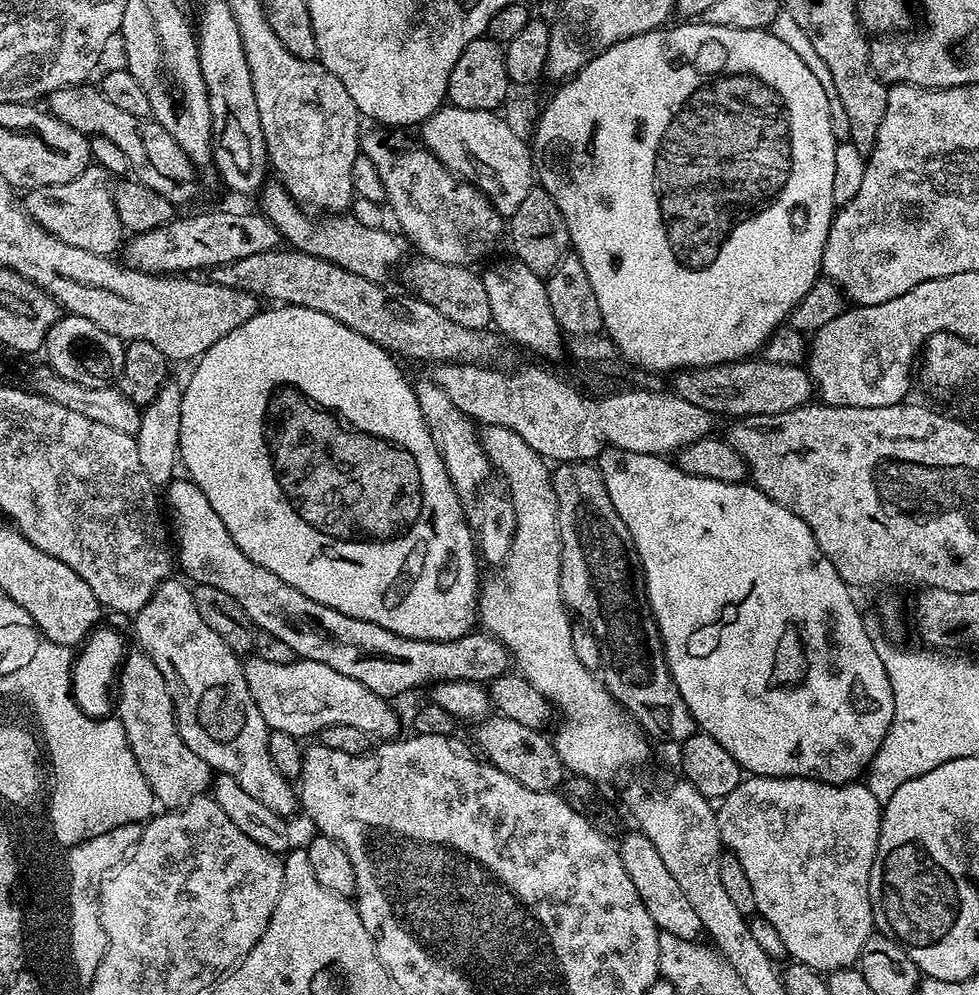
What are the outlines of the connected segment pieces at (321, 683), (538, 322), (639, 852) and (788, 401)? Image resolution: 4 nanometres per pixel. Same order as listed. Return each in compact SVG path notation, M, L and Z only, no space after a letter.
M258 655L243 661L246 686L271 731L282 731L297 738L320 733L326 726L355 726L370 738L380 742L395 740L401 735L400 716L391 708L389 701L383 696L374 694L362 682L354 682L354 678L346 678L346 674L338 674L338 670L330 670L322 662L293 658L290 662L266 662Z
M500 260L493 268L483 269L486 298L490 298L490 314L495 331L501 337L513 340L548 360L560 360L566 356L566 336L560 331L558 318L550 310L550 294L546 294L545 277L534 274L530 266L521 260Z
M638 830L631 831L625 831L619 837L618 847L622 866L626 866L626 874L630 874L630 882L634 882L634 890L638 890L642 906L646 906L650 918L654 918L661 932L669 932L683 940L696 940L702 932L698 914L694 914L686 894L682 894L677 880L671 876L670 869L663 864L654 842L650 842L650 838L646 838L646 834Z
M763 358L736 360L733 364L715 364L709 368L686 368L675 373L675 395L686 398L690 406L702 406L702 410L712 413L713 417L747 418L750 416L773 416L789 412L795 408L803 408L814 396L814 385L805 367L782 366Z

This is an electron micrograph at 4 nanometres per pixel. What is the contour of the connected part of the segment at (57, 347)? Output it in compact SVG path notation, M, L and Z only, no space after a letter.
M71 314L61 315L44 339L47 363L51 368L62 378L91 388L106 388L119 381L124 366L124 346L125 341L102 330L102 326L94 326L90 318Z

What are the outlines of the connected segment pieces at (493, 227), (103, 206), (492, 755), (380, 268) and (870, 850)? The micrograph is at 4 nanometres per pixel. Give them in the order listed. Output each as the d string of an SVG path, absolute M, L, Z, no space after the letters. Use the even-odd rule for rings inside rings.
M365 131L360 137L360 150L377 167L378 176L385 186L386 204L400 223L399 231L417 248L420 256L429 256L438 262L450 262L465 266L476 266L496 248L500 235L505 235L506 220L501 216L491 200L476 187L475 183L462 182L461 177L451 172L436 155L423 146L417 148L391 148L380 132Z
M89 166L78 178L70 178L70 182L34 188L25 196L28 197L23 197L22 203L28 215L63 244L106 257L121 251L126 233L118 216L113 177L104 168Z
M499 714L489 715L475 725L476 740L485 752L487 763L492 764L502 774L510 774L514 782L522 782L522 786L530 786L530 790L554 792L563 785L566 769L558 758L556 745L538 728L522 726L522 722L514 722L514 718L506 718Z
M279 182L265 183L258 193L258 199L259 211L280 231L288 244L292 243L289 245L295 251L328 260L342 266L342 270L350 270L367 280L387 281L388 267L396 263L399 265L409 255L409 241L395 231L388 232L387 227L362 226L362 222L358 222L358 218L351 214L324 214L319 217L321 220L307 216L312 214L297 204L296 199Z
M754 776L741 779L740 785L719 801L716 821L720 827L720 842L727 851L742 862L742 870L746 870L746 878L750 878L750 887L754 890L756 912L782 937L784 951L797 964L805 964L815 972L827 974L851 968L859 961L862 946L866 946L866 938L873 935L872 907L870 906L870 870L874 866L874 854L878 850L880 837L880 814L882 806L874 794L870 794L867 783L826 784L822 780L807 780L801 776Z

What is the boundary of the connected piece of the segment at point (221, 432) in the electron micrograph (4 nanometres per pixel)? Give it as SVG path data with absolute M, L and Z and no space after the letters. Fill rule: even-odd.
M272 306L269 308L272 308L269 312L267 310L257 312L254 318L250 318L242 326L238 326L238 330L230 330L230 334L226 334L226 338L218 338L218 342L214 342L214 346L210 346L210 350L206 350L195 361L196 369L193 370L188 384L183 385L180 460L183 471L184 468L188 471L185 472L187 479L194 481L202 490L202 494L206 494L206 502L210 502L210 506L214 506L214 514L218 514L218 518L222 518L222 523L226 525L226 530L230 530L230 538L234 538L238 550L242 550L242 554L246 554L246 558L258 562L258 566L266 566L266 570L270 570L270 574L278 574L278 578L282 578L282 582L294 586L294 590L302 590L302 594L306 594L306 598L314 598L314 602L322 602L322 606L330 606L350 618L362 618L362 622L374 622L374 626L382 626L402 638L457 640L467 636L469 632L473 631L478 620L478 593L482 583L481 577L476 577L478 549L472 530L468 526L468 520L464 517L458 494L450 482L450 474L446 474L446 466L438 454L438 446L434 446L434 438L430 438L426 418L422 418L422 410L418 406L415 387L410 380L408 384L407 378L400 373L393 353L387 352L385 348L379 348L370 338L350 330L350 326L342 326L342 322L330 318L330 314L322 314L318 310L295 306Z

